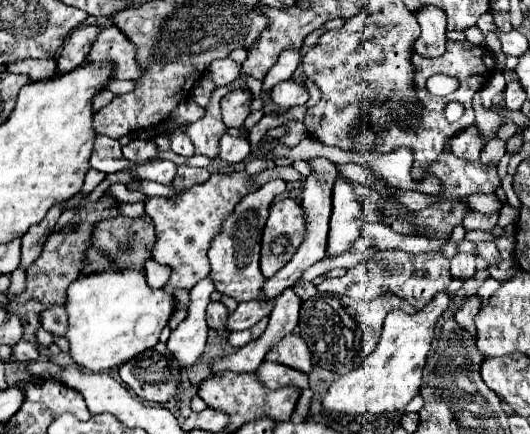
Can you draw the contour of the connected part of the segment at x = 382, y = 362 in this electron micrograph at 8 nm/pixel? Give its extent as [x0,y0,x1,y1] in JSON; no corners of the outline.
[322,293,450,415]

